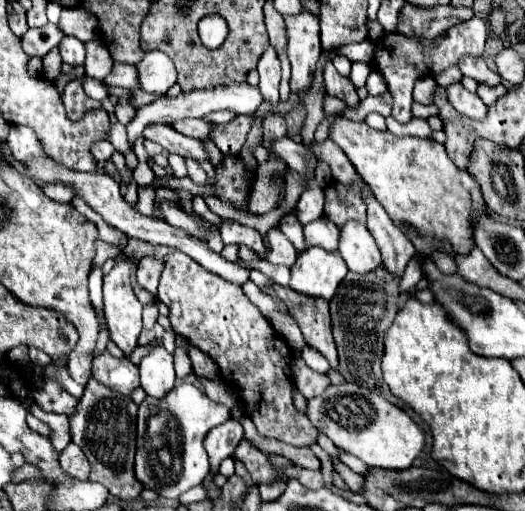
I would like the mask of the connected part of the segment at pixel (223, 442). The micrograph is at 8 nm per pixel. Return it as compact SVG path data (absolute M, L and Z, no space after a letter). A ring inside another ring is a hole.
M228 419L220 427L214 427L214 429L208 431L208 435L204 437L204 449L210 457L212 471L218 471L220 461L234 453L236 445L240 443L242 437L244 437L242 425L234 419Z

